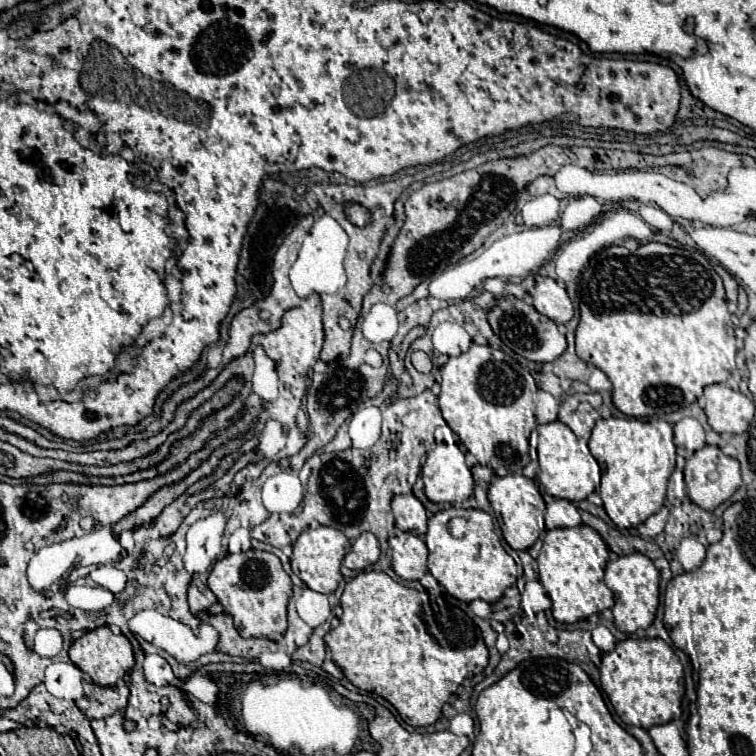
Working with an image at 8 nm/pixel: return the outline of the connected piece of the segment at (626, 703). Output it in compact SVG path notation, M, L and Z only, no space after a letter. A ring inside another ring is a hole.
M628 638L618 642L610 654L602 656L600 680L602 690L608 694L614 712L624 724L648 730L656 724L666 724L682 715L684 670L672 648L660 638Z

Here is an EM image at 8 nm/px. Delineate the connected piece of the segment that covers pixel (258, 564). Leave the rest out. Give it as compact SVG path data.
M262 550L226 554L214 564L208 576L208 588L228 608L242 638L270 638L272 634L286 632L286 606L292 596L292 580L284 572L278 556Z

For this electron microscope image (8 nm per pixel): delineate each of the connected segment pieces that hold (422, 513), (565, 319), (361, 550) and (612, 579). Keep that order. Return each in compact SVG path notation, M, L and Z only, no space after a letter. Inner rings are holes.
M414 494L394 496L392 512L394 512L398 528L402 528L406 532L414 532L416 536L426 534L426 520L428 520L426 510Z
M540 278L536 282L532 300L534 300L534 308L542 316L554 320L558 326L568 324L570 318L574 316L574 308L566 290L558 286L558 282L552 278Z
M362 532L344 558L344 566L350 570L368 570L380 558L380 546L372 532Z
M630 554L630 556L620 556L612 560L606 566L604 582L614 592L614 598L616 598L612 612L614 612L614 624L620 632L634 634L636 630L648 628L654 622L658 602L660 602L660 586L658 586L660 572L654 568L650 558L646 558L644 554Z

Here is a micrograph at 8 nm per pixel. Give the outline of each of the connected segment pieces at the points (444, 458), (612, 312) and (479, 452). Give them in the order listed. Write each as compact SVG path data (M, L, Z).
M436 444L422 466L426 496L438 504L462 504L472 496L474 480L458 446Z
M658 242L642 244L636 250L628 250L626 246L610 246L610 248L594 254L590 258L588 268L580 276L578 294L580 294L580 324L576 328L576 354L584 362L600 368L610 378L610 382L614 386L612 402L626 416L654 416L654 414L662 416L662 414L668 414L668 412L676 412L678 408L686 408L702 396L704 386L726 382L728 376L732 374L732 370L736 368L734 358L736 358L738 346L736 346L736 336L734 336L732 314L728 312L728 306L726 306L724 284L722 284L722 278L714 272L710 260L700 250L672 248L672 246L658 244Z
M472 344L468 352L450 358L440 372L442 392L438 400L442 416L460 436L466 450L484 466L494 470L506 468L512 474L520 472L530 462L528 440L536 428L534 408L538 388L530 370L502 350Z

